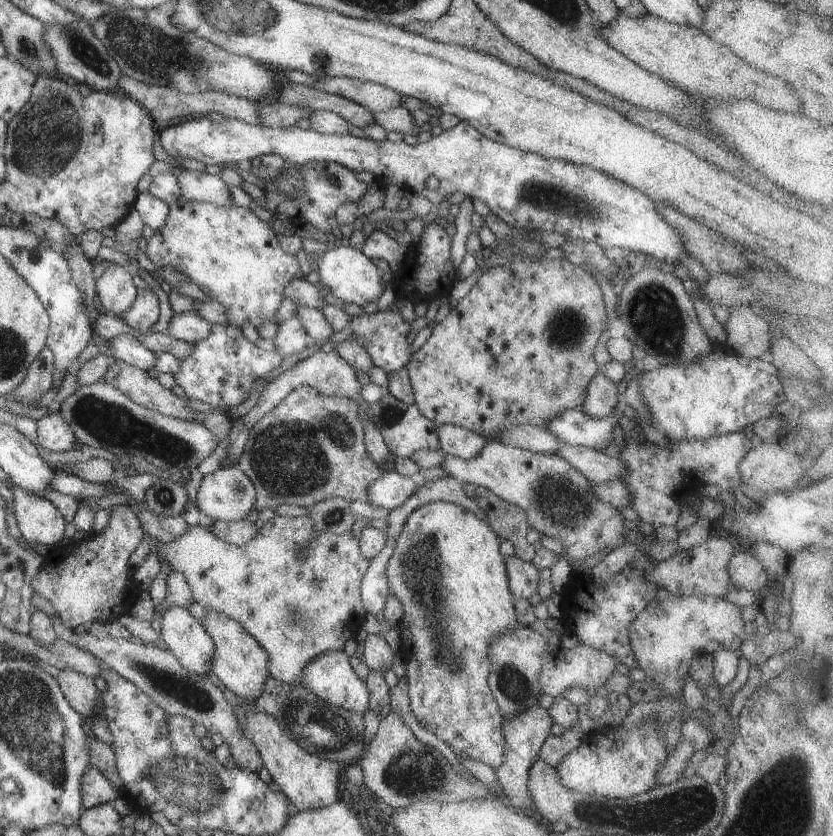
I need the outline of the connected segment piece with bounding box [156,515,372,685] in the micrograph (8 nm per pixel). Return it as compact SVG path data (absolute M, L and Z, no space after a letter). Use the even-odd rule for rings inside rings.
M273 516L270 520L265 521L260 530L257 530L253 538L250 538L241 546L230 545L228 542L215 537L210 530L205 530L199 525L189 525L182 532L181 536L175 537L169 542L159 542L156 544L157 558L161 561L166 560L173 571L181 573L189 585L192 594L192 600L201 604L205 610L215 611L219 614L232 618L239 623L253 637L261 648L267 653L268 665L267 670L269 676L283 684L300 684L301 673L305 665L312 660L313 657L325 653L328 650L343 649L343 644L348 638L353 638L361 626L361 620L365 616L365 609L362 607L360 597L360 584L364 577L365 571L372 559L366 559L359 550L358 540L352 532L345 531L341 534L333 534L329 531L319 531L315 528L313 521L307 516L300 517L279 517ZM305 549L306 556L301 559L300 552Z

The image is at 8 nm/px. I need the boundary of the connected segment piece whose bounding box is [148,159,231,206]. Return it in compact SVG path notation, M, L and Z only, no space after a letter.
M155 159L148 168L148 174L154 177L161 173L171 173L176 178L184 199L213 203L215 206L231 205L227 194L227 184L217 175L178 169Z

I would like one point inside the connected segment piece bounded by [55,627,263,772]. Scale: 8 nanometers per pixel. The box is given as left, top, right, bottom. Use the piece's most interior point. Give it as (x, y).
(153, 669)

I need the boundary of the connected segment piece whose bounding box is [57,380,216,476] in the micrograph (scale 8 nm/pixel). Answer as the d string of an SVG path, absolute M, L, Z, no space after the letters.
M103 380L77 387L60 402L57 412L80 445L101 448L118 456L131 452L172 476L183 468L197 468L216 446L215 434L200 422L190 423L139 406Z

